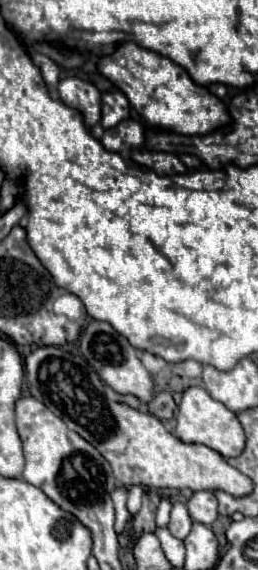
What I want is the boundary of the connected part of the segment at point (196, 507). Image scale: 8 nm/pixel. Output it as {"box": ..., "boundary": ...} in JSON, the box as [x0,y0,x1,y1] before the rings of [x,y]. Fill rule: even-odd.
{"box":[188,491,218,525],"boundary":[[[196,491],[190,499],[188,499],[188,513],[194,521],[204,523],[204,525],[212,525],[214,519],[218,517],[218,501],[214,497],[212,491]]]}

